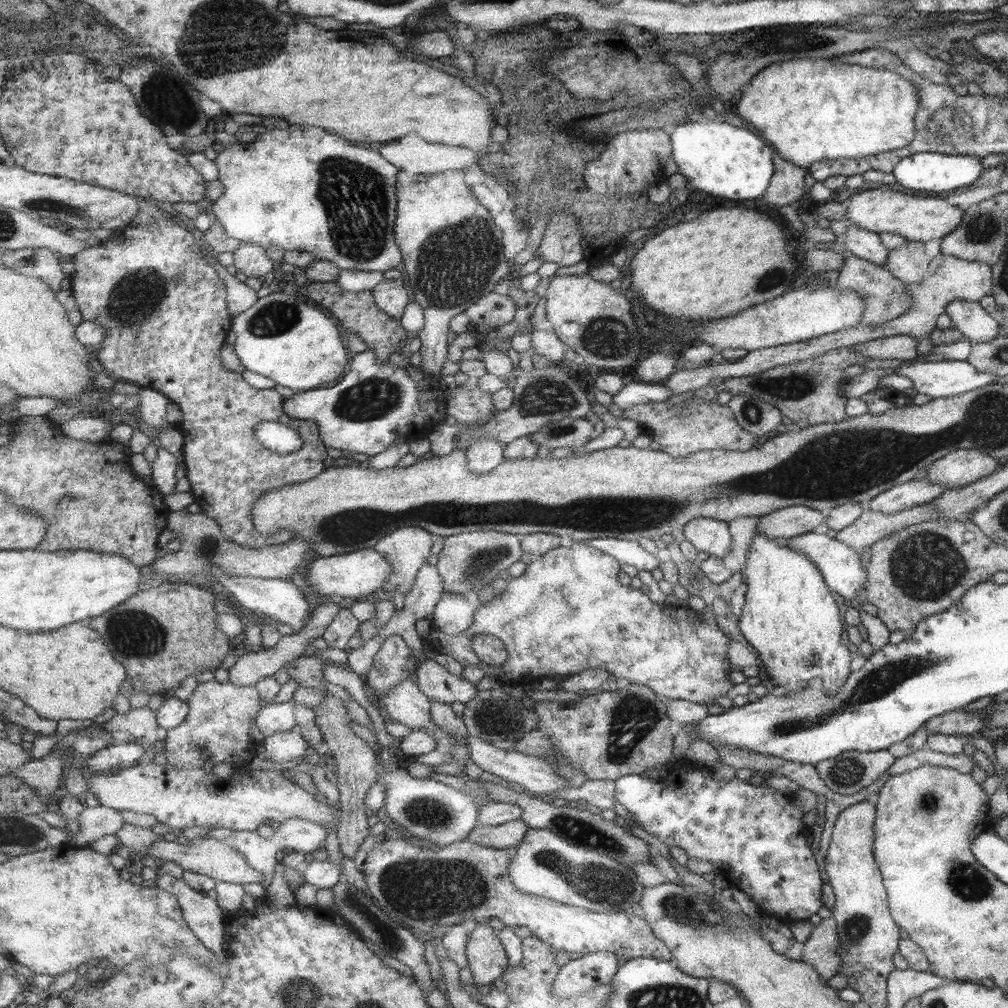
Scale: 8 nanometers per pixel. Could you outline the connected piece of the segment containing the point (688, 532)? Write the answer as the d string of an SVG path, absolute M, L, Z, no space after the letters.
M692 518L682 526L683 536L697 551L718 559L730 551L727 523L712 518Z

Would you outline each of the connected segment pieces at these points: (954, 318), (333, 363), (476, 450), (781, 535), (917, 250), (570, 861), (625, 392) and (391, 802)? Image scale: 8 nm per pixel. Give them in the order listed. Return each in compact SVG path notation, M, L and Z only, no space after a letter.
M955 299L947 302L943 311L949 316L952 322L951 328L955 329L960 336L967 337L971 344L987 342L997 335L998 325L996 321L989 316L989 313L985 312L977 301Z
M280 291L260 298L249 310L232 318L232 331L237 335L233 345L243 366L251 372L271 379L276 385L291 388L299 393L328 388L329 382L337 380L339 376L345 376L349 352L343 346L343 338L339 334L337 324L321 310L307 306L302 298L297 300L297 295L293 292Z
M484 436L466 450L468 467L476 474L487 474L495 470L504 460L505 444Z
M790 506L758 517L756 532L769 539L784 540L821 530L826 513L805 506Z
M907 241L905 245L888 251L884 267L893 278L905 285L919 284L925 279L929 258L923 251L923 243Z
M527 829L524 843L519 846L509 867L514 885L524 893L599 914L620 911L632 914L639 908L645 889L636 882L632 868L620 866L612 858L596 851L586 851L580 845L569 844L545 829Z
M630 382L611 396L611 404L615 404L617 408L625 411L630 406L665 401L669 396L671 394L668 392L668 388L661 383Z
M388 764L380 769L380 780L388 788L385 810L400 828L405 828L416 837L426 838L446 847L466 839L478 825L480 808L473 795L431 778L413 778L399 764Z

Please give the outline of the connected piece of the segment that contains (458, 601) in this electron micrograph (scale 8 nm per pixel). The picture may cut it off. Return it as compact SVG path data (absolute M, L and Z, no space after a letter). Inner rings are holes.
M445 593L436 607L432 627L453 637L461 635L475 623L477 610L462 595Z

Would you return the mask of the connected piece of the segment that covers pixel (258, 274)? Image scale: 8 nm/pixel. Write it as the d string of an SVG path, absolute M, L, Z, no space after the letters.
M245 245L233 253L234 267L241 270L248 277L261 279L265 274L272 272L275 262L267 256L265 249L259 245Z

